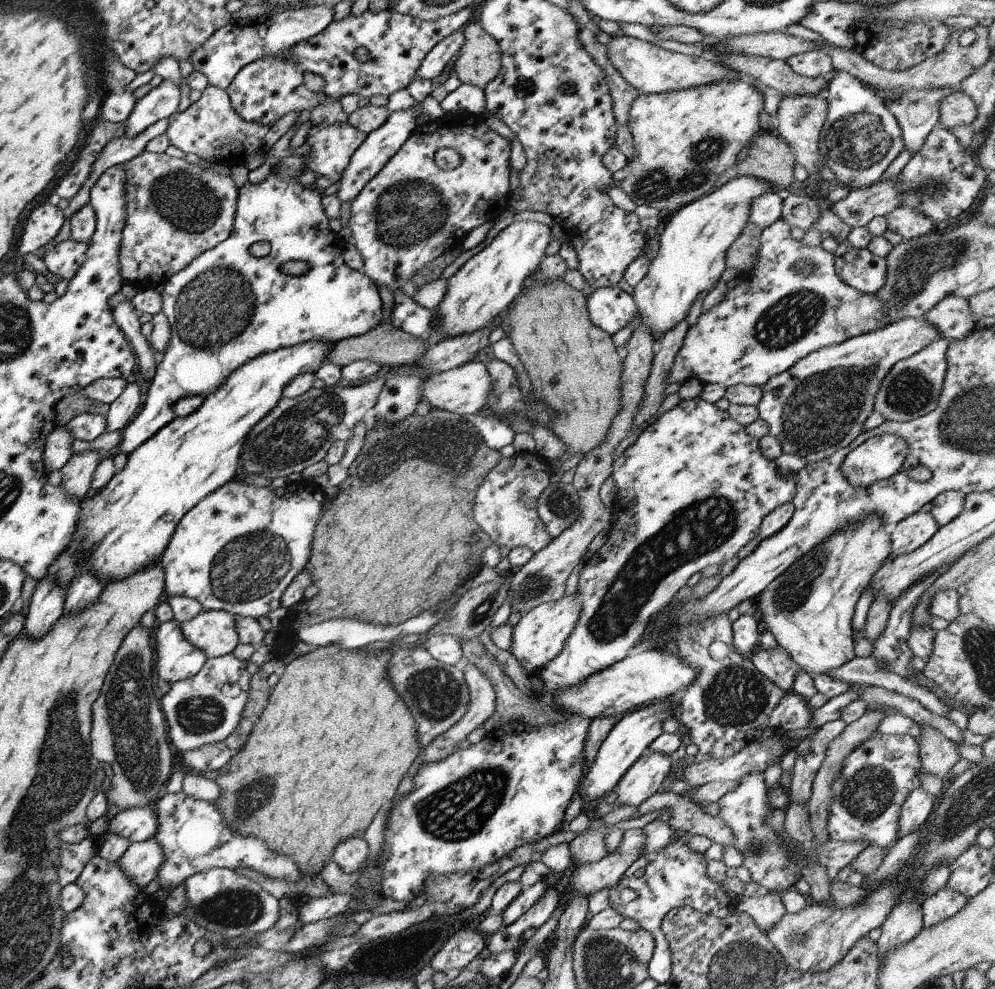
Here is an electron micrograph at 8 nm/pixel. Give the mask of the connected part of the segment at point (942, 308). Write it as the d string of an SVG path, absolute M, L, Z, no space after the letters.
M948 295L922 316L930 322L941 338L946 340L960 340L976 327L976 315L970 310L968 299L956 295Z

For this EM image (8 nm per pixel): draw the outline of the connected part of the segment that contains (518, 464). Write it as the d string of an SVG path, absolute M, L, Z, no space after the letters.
M515 453L501 459L478 487L473 515L478 526L500 546L526 547L533 553L546 548L552 539L538 516L538 496L548 488L550 474L542 457L534 453Z

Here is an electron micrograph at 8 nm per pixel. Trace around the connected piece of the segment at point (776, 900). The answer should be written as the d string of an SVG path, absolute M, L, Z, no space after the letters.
M768 892L759 897L744 897L737 910L748 914L762 932L774 928L774 924L778 924L787 912L778 892Z

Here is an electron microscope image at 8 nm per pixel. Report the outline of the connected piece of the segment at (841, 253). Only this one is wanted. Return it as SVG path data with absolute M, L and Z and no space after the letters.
M850 241L839 244L833 253L836 274L846 283L864 294L875 294L886 282L886 258L858 249Z

